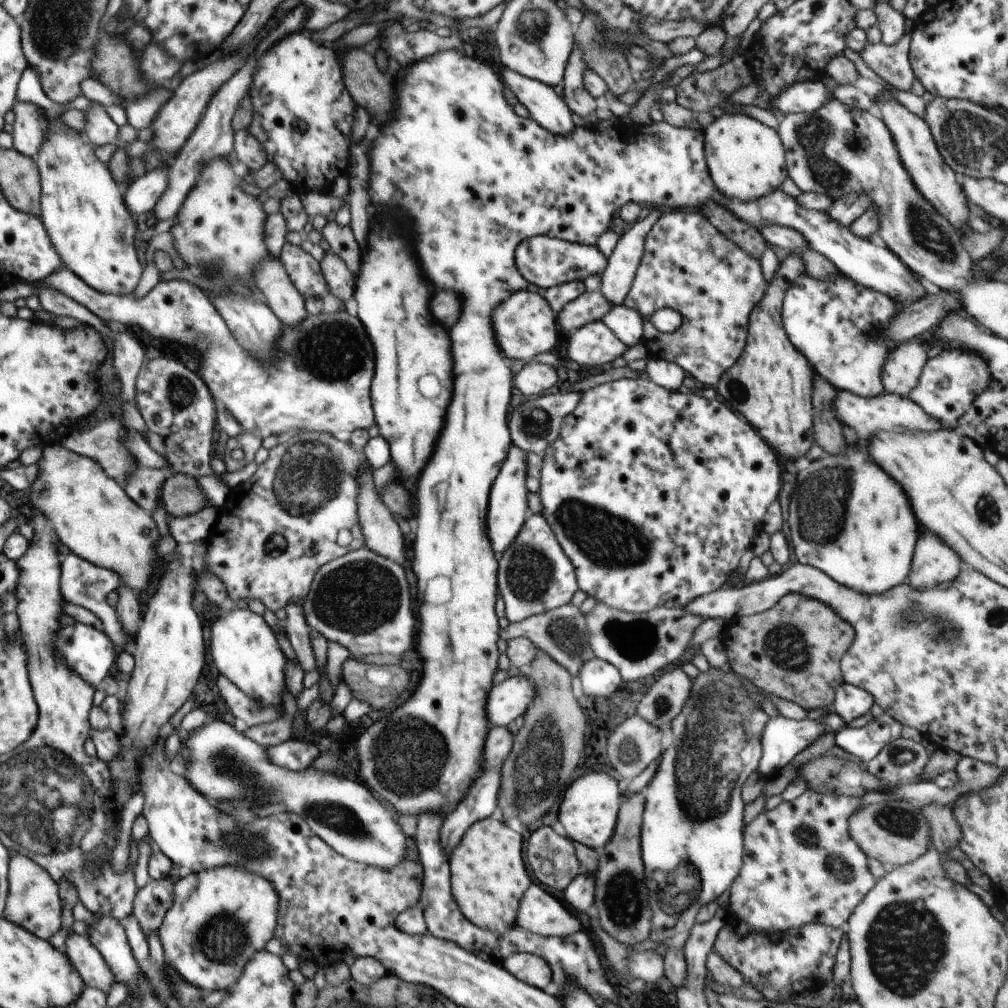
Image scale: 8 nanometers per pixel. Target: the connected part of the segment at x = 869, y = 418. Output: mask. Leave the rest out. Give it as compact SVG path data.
M839 390L838 396L834 398L834 414L836 420L840 420L842 425L852 428L859 437L859 440L870 438L876 432L938 432L944 430L942 422L938 422L932 414L928 416L926 410L922 410L916 402L910 398L902 397L893 393L883 393L879 396L863 398L847 390Z

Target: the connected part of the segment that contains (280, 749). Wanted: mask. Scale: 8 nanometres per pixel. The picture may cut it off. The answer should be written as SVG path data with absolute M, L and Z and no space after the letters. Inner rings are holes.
M296 738L278 746L270 746L265 750L266 757L272 764L290 771L307 770L320 754L314 744L304 743Z

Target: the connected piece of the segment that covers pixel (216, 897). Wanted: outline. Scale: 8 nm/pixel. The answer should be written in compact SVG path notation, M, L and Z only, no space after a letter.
M223 865L196 873L185 872L175 883L172 907L158 931L166 964L206 992L228 990L237 984L251 957L266 946L266 940L275 936L278 910L279 897L271 882L243 867Z

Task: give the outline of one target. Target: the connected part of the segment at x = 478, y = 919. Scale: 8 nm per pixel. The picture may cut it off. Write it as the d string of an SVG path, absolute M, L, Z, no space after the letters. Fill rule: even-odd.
M491 816L473 823L449 856L454 901L462 915L480 929L506 933L514 927L520 900L532 884L522 856L522 840L522 835Z

